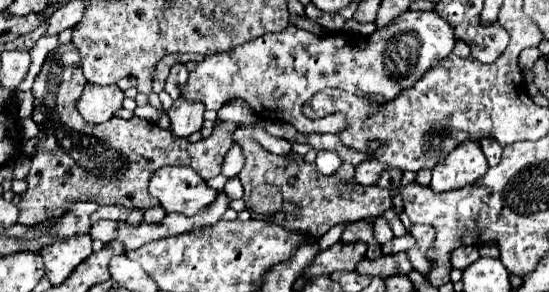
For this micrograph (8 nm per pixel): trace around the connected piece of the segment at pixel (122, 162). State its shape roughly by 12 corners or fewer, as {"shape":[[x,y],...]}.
{"shape":[[72,43],[32,91],[19,224],[94,201],[154,207],[154,171],[220,173],[236,125],[198,143],[138,117],[88,123]]}

